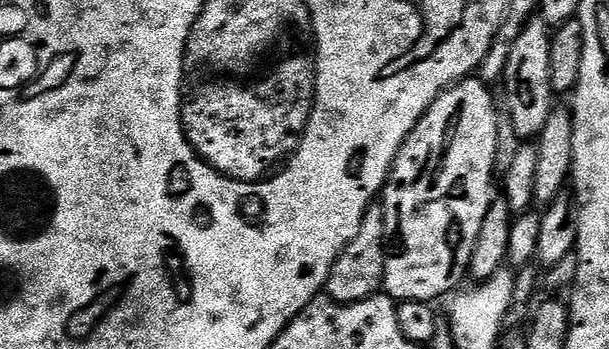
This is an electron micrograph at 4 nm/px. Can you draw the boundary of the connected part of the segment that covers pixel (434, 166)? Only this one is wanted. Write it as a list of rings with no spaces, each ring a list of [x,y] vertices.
[[[480,78],[460,80],[446,92],[441,92],[403,142],[389,171],[383,189],[387,237],[383,288],[398,302],[437,302],[452,288],[460,289],[461,279],[469,276],[469,263],[479,238],[479,226],[483,226],[489,201],[494,195],[493,160],[496,158],[498,109],[493,108],[493,96],[489,92],[492,92],[490,85]]]

